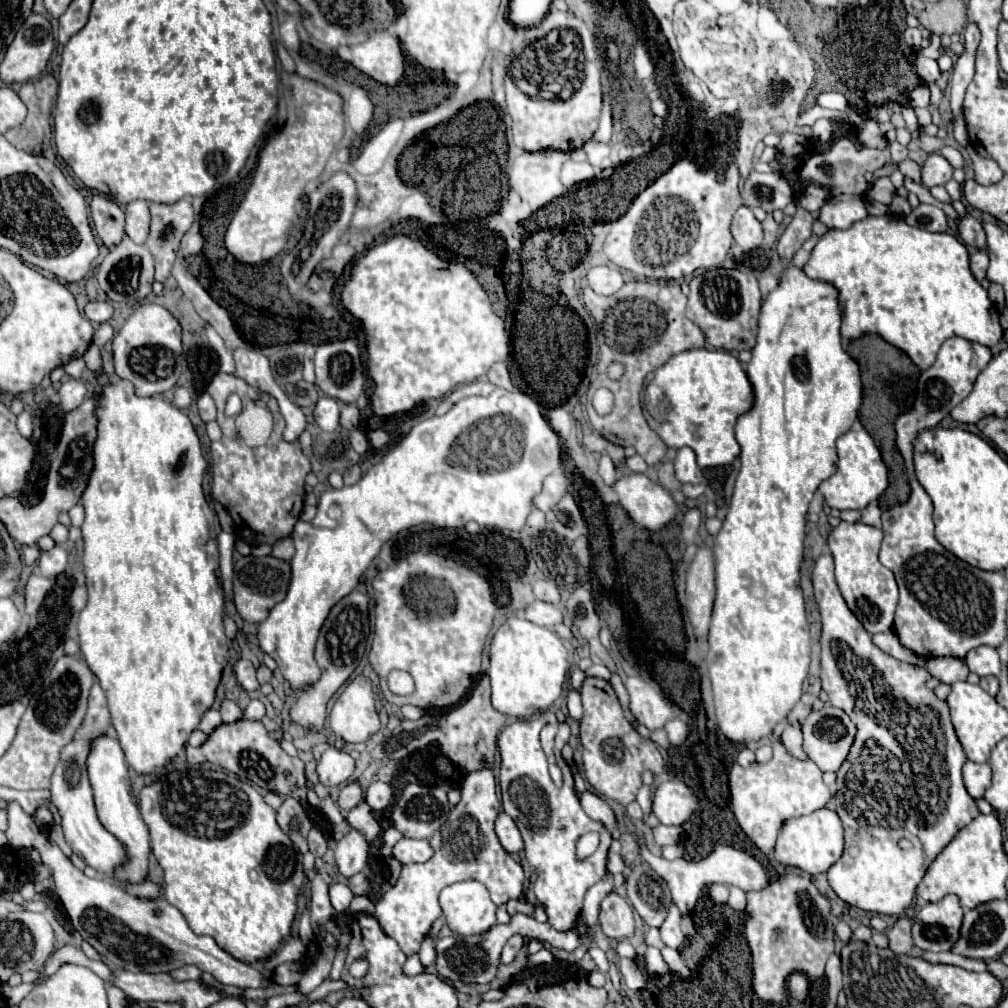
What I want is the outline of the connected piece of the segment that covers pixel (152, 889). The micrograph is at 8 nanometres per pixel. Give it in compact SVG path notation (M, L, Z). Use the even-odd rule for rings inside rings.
M144 881L140 885L126 885L126 891L136 895L136 897L158 897L160 889L152 881Z

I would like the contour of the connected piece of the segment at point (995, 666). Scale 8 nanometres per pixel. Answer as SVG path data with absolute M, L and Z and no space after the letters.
M984 645L984 647L972 649L964 661L970 667L970 671L976 673L978 677L1000 673L1000 659L998 659L998 651L994 647Z

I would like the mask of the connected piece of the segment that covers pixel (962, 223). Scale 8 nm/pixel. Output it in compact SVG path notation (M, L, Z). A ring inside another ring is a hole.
M964 213L964 215L958 215L958 233L960 233L960 239L966 243L966 245L972 245L976 249L986 249L986 235L984 235L984 227L978 219L974 219L972 215Z

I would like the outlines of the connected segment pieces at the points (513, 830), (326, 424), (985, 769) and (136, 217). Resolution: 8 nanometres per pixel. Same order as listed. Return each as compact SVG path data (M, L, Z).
M500 813L496 819L496 835L508 853L520 853L522 851L524 845L522 845L520 831L518 831L516 823L512 821L512 817L508 817L506 813Z
M320 397L316 407L314 407L314 419L320 425L320 429L324 431L334 431L338 427L338 419L340 419L340 405L336 399L332 397Z
M974 761L964 763L964 785L974 799L984 795L990 781L992 781L992 771L988 763L974 763Z
M132 201L126 207L126 235L142 245L148 237L150 227L150 213L148 213L148 201Z

